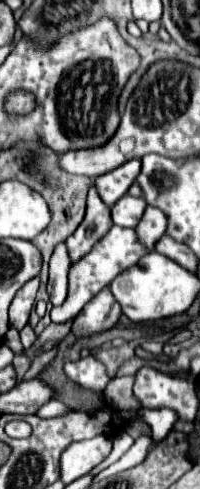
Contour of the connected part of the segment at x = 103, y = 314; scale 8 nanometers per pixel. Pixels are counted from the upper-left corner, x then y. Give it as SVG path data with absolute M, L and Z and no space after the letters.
M103 288L83 310L77 318L73 318L71 334L81 340L93 334L101 334L105 330L111 330L121 316L121 306L113 298L109 288Z

